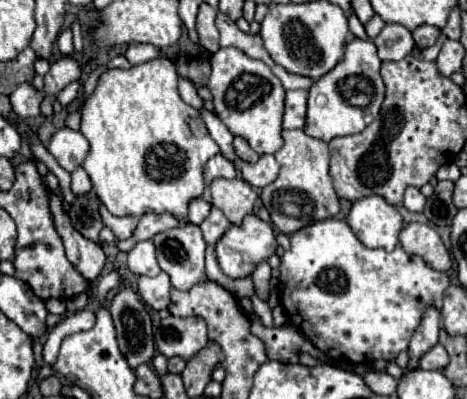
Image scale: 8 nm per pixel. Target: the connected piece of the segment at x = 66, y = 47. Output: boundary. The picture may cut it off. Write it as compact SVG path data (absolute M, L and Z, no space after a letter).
M71 28L63 30L57 38L57 46L61 50L61 54L73 54L73 36L71 36Z

